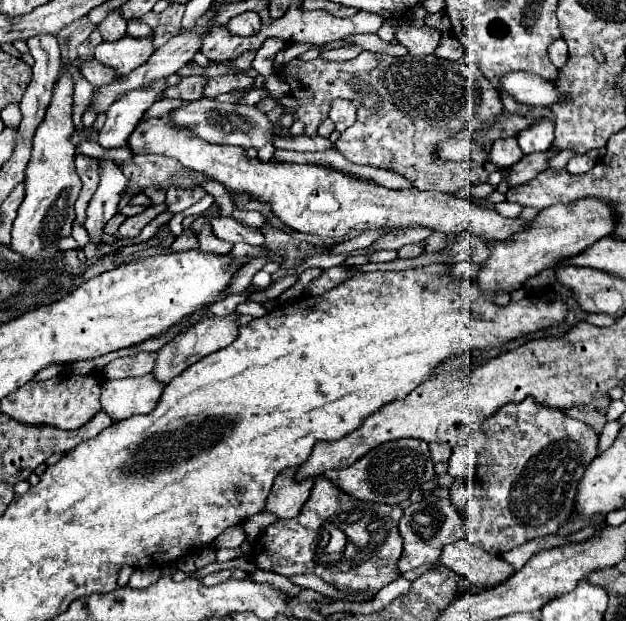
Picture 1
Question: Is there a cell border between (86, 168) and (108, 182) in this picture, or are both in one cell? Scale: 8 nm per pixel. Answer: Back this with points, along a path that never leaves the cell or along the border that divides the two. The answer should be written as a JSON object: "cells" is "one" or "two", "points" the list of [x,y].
{"cells":"two","points":[[83,225],[84,221],[86,220],[87,206],[89,205],[89,202],[91,201],[93,194],[95,194],[96,189],[98,188],[98,162]]}

